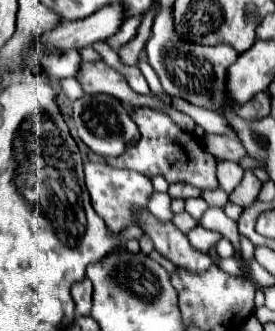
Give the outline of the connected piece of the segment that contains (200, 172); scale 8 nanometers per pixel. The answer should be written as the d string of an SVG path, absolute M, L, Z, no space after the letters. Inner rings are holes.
M140 108L132 113L132 119L136 121L136 125L138 125L138 129L142 133L138 145L130 147L124 155L120 155L116 159L106 159L108 165L112 165L116 169L132 169L132 171L138 171L138 173L142 173L146 177L162 175L168 183L182 181L182 183L190 183L190 185L194 185L198 189L216 189L218 187L216 159L202 149L200 141L194 139L194 137L186 139L182 129L176 127L170 121L168 115L164 115L164 113L152 108ZM180 141L186 145L186 149L180 145Z

